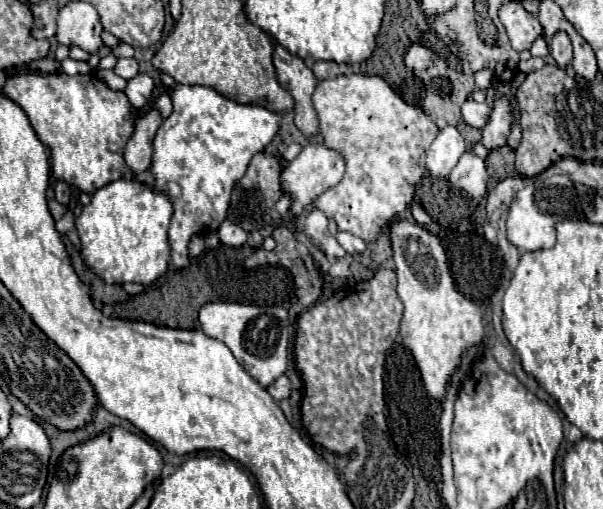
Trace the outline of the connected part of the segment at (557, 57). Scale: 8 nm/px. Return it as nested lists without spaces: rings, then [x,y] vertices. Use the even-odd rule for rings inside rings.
[[[556,33],[550,43],[550,55],[558,63],[558,67],[566,67],[572,61],[572,43],[566,33]]]

